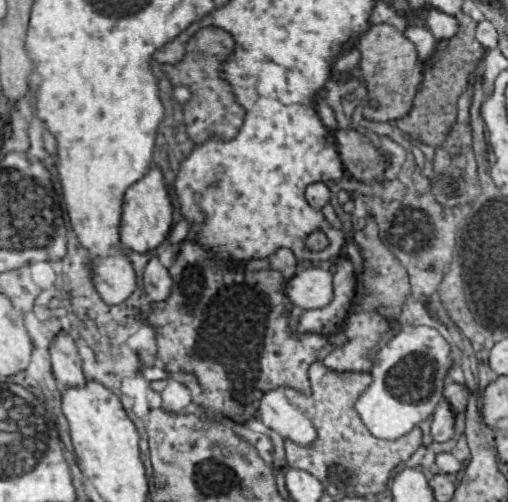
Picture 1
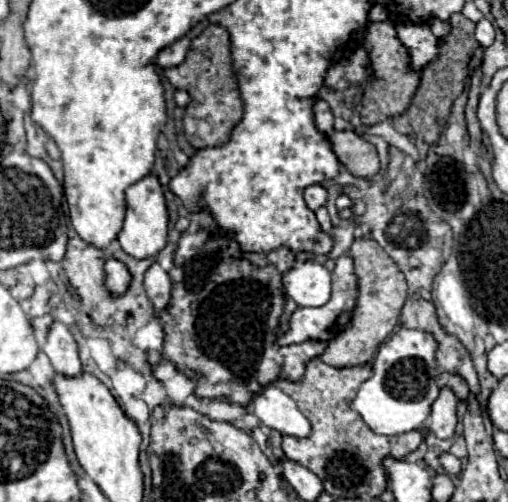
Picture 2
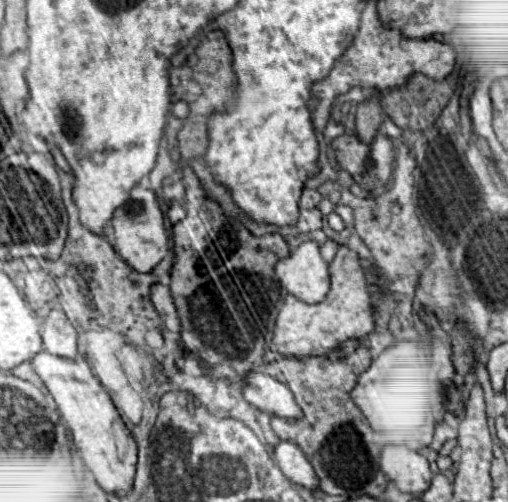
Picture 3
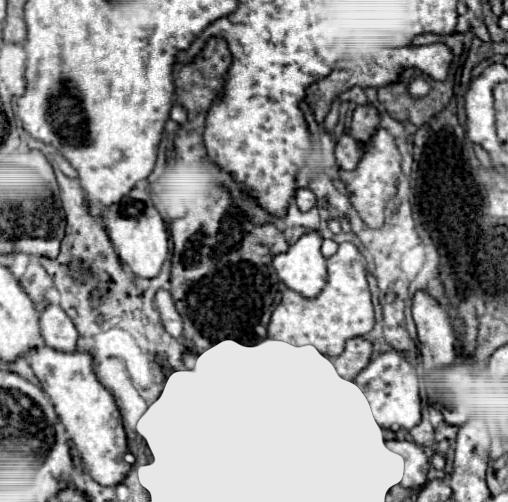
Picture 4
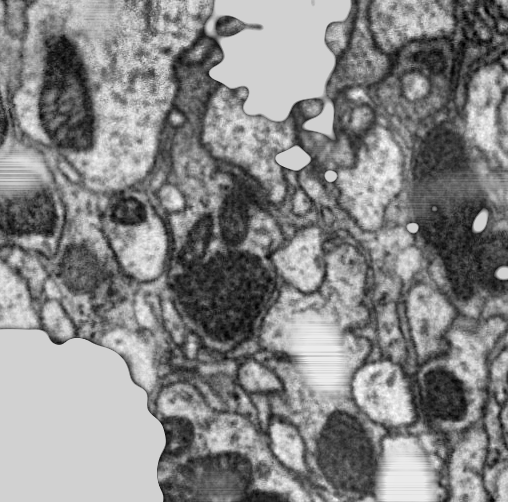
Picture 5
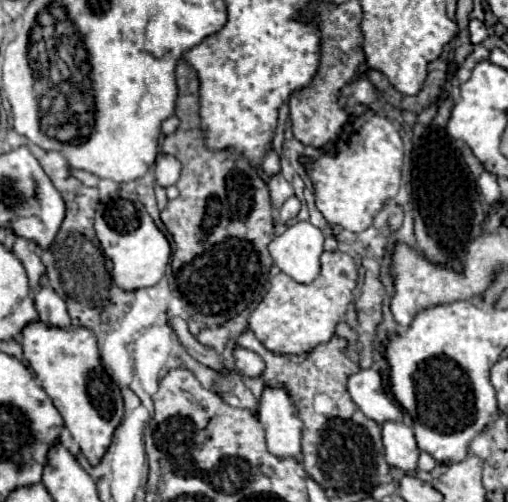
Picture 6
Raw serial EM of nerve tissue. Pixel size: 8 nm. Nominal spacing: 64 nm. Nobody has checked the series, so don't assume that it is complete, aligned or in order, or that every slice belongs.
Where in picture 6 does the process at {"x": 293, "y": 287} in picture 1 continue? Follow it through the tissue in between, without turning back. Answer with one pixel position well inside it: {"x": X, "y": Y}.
{"x": 298, "y": 253}

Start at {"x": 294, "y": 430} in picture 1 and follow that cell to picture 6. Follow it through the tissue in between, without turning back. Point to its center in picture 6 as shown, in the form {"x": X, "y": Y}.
{"x": 251, "y": 365}

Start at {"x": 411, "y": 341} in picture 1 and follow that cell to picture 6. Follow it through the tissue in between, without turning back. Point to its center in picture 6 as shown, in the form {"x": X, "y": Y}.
{"x": 366, "y": 387}

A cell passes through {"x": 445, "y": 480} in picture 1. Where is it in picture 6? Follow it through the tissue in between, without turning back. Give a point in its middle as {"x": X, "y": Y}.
{"x": 422, "y": 495}

